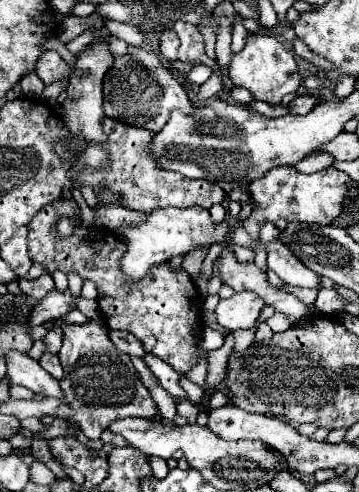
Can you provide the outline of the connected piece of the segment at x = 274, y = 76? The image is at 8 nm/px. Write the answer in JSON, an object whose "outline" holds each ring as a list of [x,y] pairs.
{"outline":[[[250,34],[246,38],[244,50],[232,56],[228,76],[234,86],[248,88],[256,96],[256,100],[264,100],[272,106],[280,104],[282,96],[296,92],[300,86],[300,74],[292,52],[286,48],[286,44],[280,38],[272,38],[264,34]]]}

